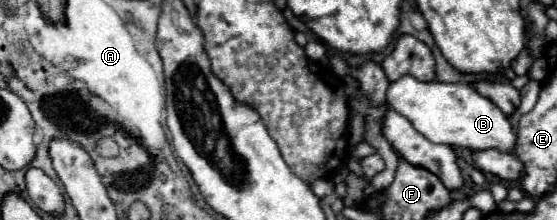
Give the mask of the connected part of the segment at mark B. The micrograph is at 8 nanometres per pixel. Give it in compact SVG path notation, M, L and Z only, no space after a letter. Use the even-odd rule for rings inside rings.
M405 75L397 83L389 85L387 103L407 117L411 125L429 141L445 143L451 147L465 147L471 151L497 149L501 153L515 153L517 133L509 117L487 97L479 95L473 87L461 83L423 83Z

